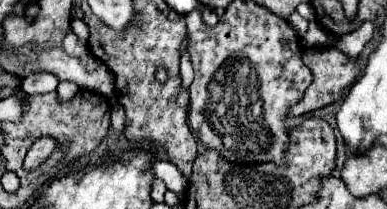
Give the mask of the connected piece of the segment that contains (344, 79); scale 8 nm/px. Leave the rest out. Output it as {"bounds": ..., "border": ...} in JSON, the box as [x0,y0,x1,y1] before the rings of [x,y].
{"bounds":[289,46,361,116],"border":[[[331,46],[329,48],[305,48],[303,50],[303,62],[313,72],[313,82],[311,82],[309,90],[305,92],[303,100],[297,106],[291,108],[289,116],[301,116],[301,114],[325,108],[329,104],[341,100],[343,94],[345,94],[345,90],[351,88],[351,84],[359,78],[359,72],[361,72],[361,58],[359,56],[353,60],[351,56],[347,56],[341,50],[331,48]]]}

